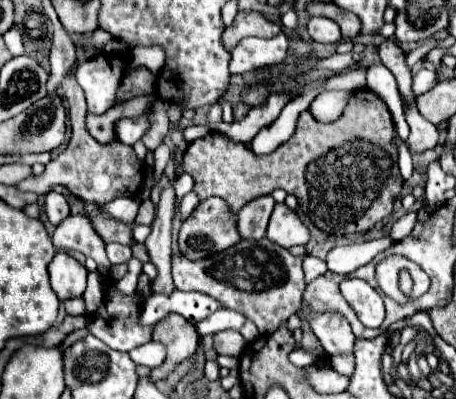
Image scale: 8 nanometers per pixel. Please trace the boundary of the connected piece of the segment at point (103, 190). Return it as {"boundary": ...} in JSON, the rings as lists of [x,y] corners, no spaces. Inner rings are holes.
{"boundary":[[[72,68],[66,72],[64,80],[60,82],[60,88],[64,92],[64,102],[66,102],[68,116],[70,116],[72,138],[70,138],[66,150],[60,156],[56,156],[54,160],[50,160],[46,164],[46,170],[40,176],[30,176],[30,178],[22,180],[18,184],[18,188],[24,192],[26,190],[36,192],[42,196],[42,194],[48,194],[52,190],[52,186],[66,186],[74,196],[84,198],[88,202],[96,202],[96,204],[108,204],[120,196],[132,196],[132,192],[136,192],[144,180],[144,166],[138,162],[132,146],[124,146],[122,142],[100,144],[88,134],[88,130],[84,126],[84,120],[86,120],[84,92],[78,86]]]}

